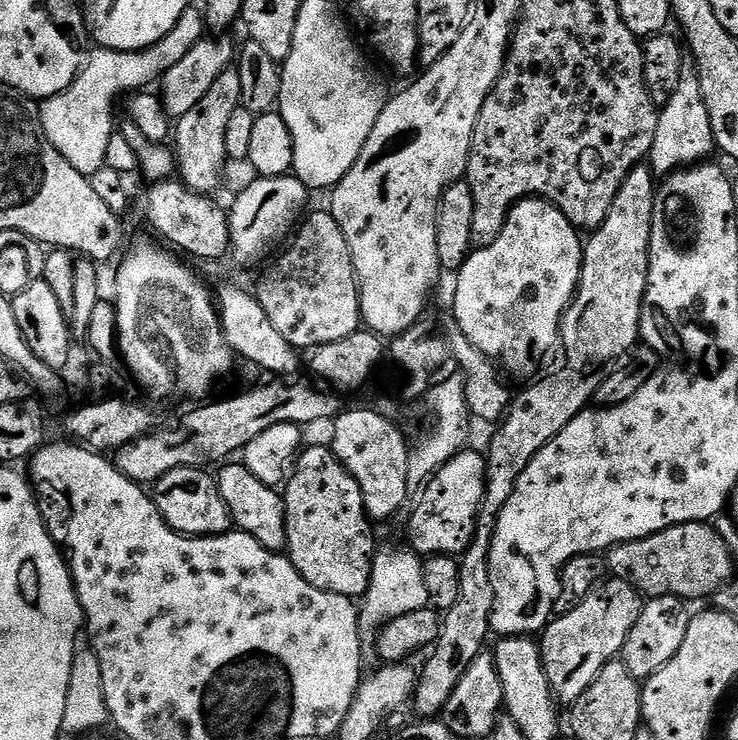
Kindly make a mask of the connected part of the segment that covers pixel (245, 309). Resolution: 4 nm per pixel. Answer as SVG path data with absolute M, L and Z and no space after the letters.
M224 284L220 289L215 289L214 300L218 305L220 324L224 327L224 336L228 339L237 357L245 356L252 364L257 364L264 372L269 372L272 378L292 378L299 368L302 368L302 360L299 360L297 349L293 348L278 329L266 318L266 310L256 300L251 291L239 288L236 284Z

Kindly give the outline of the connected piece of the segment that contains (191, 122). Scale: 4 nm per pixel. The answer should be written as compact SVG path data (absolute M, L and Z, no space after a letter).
M229 66L222 74L218 74L214 86L210 86L210 91L198 101L198 106L193 106L182 119L175 121L174 164L178 169L178 176L180 172L179 179L191 192L212 194L219 186L220 179L224 176L224 164L229 163L226 154L226 125L234 110L240 107L241 98L242 85L238 70Z

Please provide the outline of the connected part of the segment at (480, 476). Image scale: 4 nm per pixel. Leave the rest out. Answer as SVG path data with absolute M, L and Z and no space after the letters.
M461 450L450 458L433 474L432 479L423 485L424 493L412 508L412 517L406 522L411 551L421 557L459 557L470 546L476 529L476 519L480 502L484 497L486 460L476 452Z

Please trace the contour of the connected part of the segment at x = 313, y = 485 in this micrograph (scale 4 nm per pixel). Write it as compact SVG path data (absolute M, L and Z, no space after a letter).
M305 447L296 458L296 467L282 488L284 517L286 518L286 555L292 565L318 590L349 598L363 597L372 581L372 557L378 544L372 541L372 528L368 511L364 508L362 490L358 482L344 469L331 447Z

